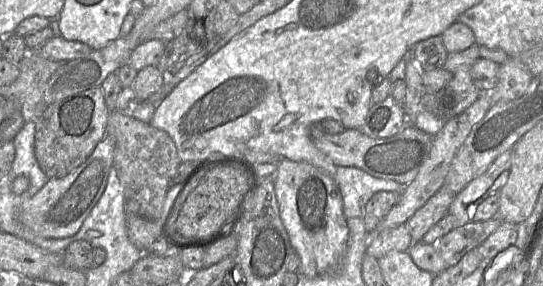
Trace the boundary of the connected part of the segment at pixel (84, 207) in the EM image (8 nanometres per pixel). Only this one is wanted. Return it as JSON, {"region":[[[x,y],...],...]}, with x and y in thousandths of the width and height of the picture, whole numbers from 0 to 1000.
{"region":[[[195,469],[153,573],[116,622],[92,626],[42,713],[41,783],[83,832],[114,836],[138,822],[195,661],[201,601],[208,584],[210,531],[208,479]]]}

